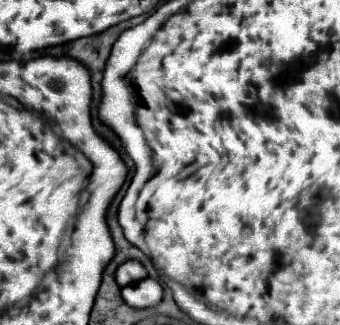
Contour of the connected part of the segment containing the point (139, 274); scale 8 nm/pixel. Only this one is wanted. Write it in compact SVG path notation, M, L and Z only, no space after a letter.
M134 259L122 263L122 265L116 269L116 281L118 281L120 287L128 287L128 285L132 285L132 283L138 283L140 279L146 279L146 277L148 277L146 269L142 267L140 261L134 261Z

